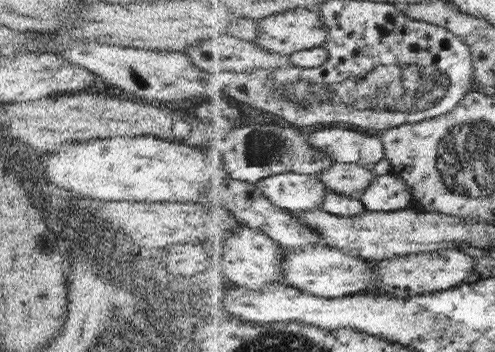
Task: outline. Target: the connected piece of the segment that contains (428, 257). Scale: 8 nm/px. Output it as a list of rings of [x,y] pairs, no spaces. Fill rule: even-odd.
[[[446,249],[431,253],[396,256],[378,263],[378,285],[376,288],[385,290],[396,297],[414,297],[424,293],[445,291],[460,286],[472,278],[476,272],[474,257],[460,249]]]

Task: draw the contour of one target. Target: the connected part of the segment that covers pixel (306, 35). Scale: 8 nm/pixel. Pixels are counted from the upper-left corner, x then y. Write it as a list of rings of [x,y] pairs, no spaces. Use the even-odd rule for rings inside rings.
[[[306,7],[272,15],[260,20],[262,35],[255,42],[278,54],[290,54],[322,47],[328,41],[330,28],[319,12]]]

